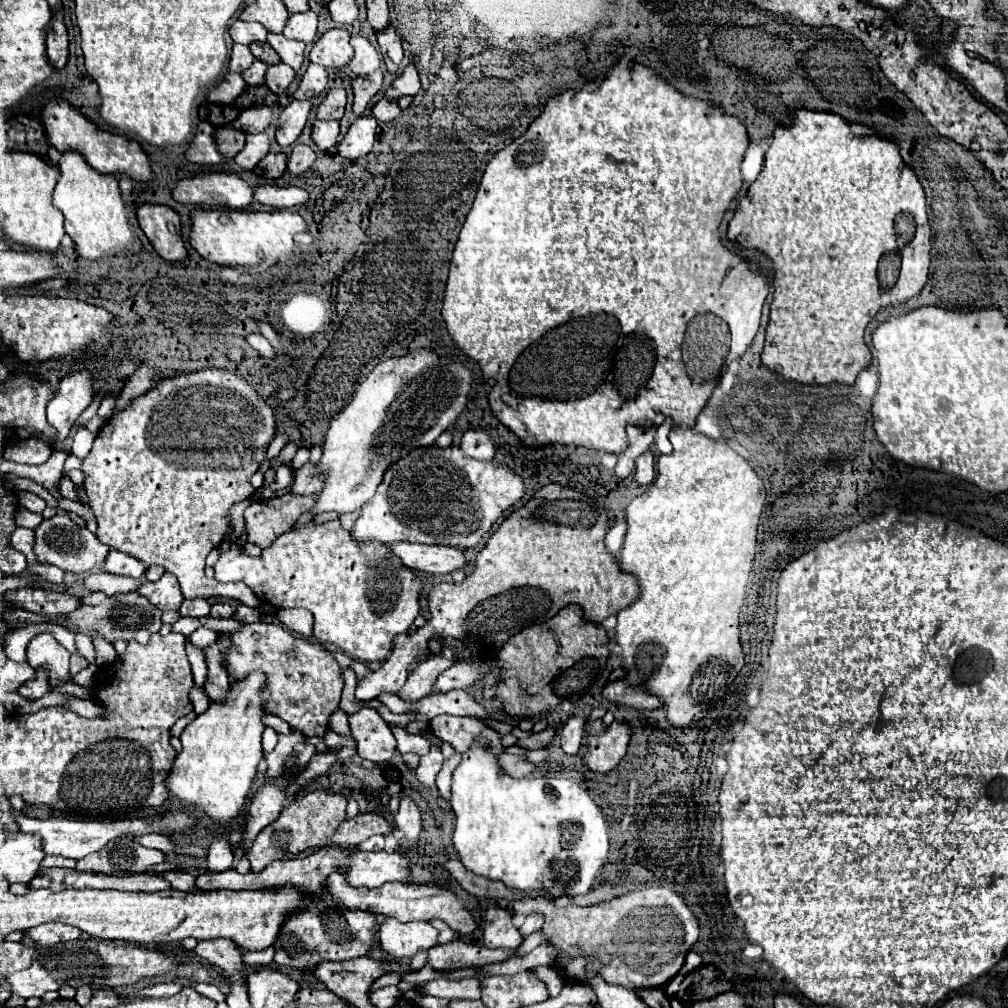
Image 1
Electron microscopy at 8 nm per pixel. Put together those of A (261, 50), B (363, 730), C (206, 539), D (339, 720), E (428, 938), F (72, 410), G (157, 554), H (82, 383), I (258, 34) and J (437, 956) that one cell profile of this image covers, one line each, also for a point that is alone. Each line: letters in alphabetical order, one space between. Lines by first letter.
A
B
C G
D
E
F H
I
J

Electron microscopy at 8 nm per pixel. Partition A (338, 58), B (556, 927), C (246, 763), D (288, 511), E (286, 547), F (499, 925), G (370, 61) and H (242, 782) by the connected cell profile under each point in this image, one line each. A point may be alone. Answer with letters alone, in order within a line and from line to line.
A
B
C H
D
E
F
G

